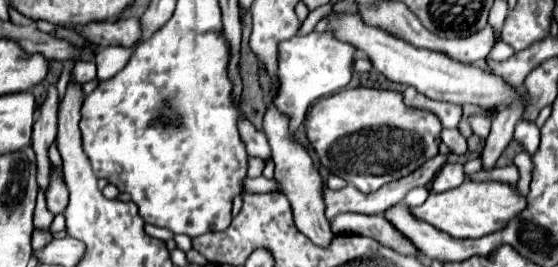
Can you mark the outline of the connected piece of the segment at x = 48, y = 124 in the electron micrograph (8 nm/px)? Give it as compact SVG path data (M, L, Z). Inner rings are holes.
M48 86L46 100L40 108L40 116L34 122L32 134L32 148L38 156L38 184L46 190L50 182L50 158L48 146L56 140L56 112L58 112L58 90L56 86Z

